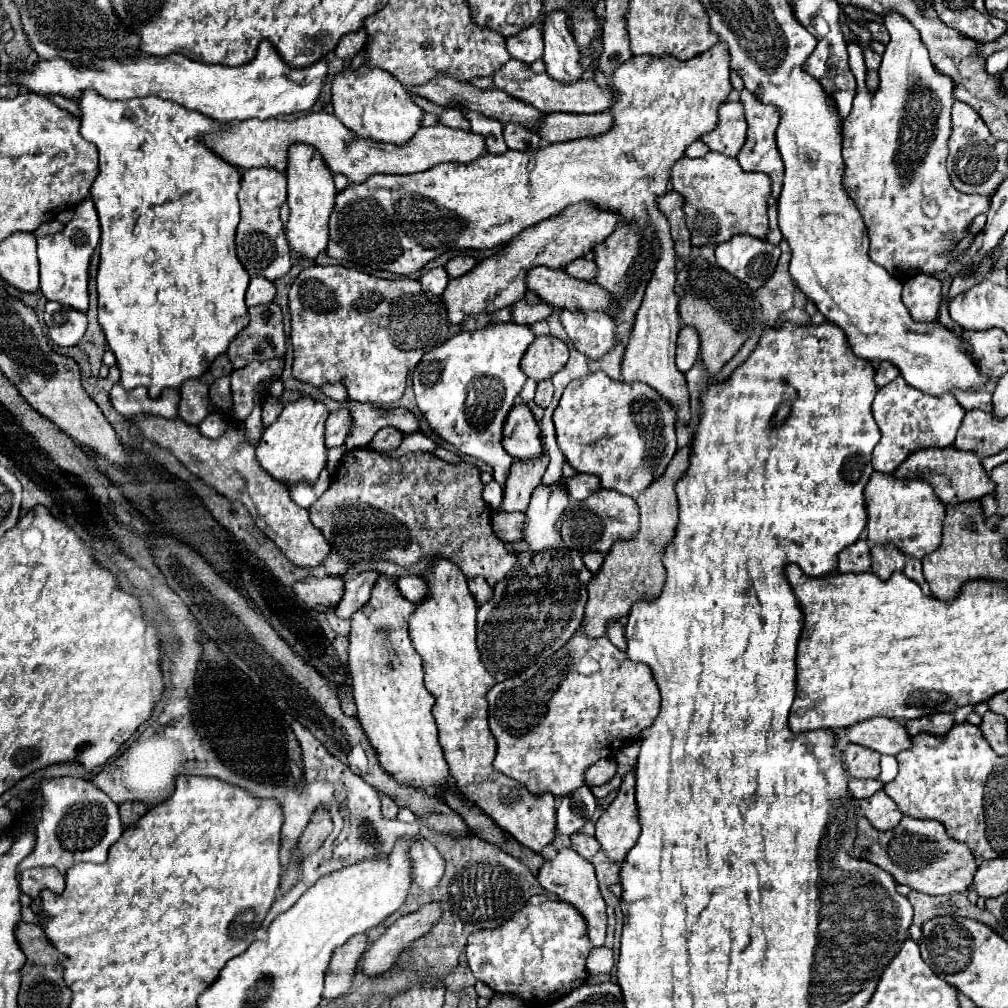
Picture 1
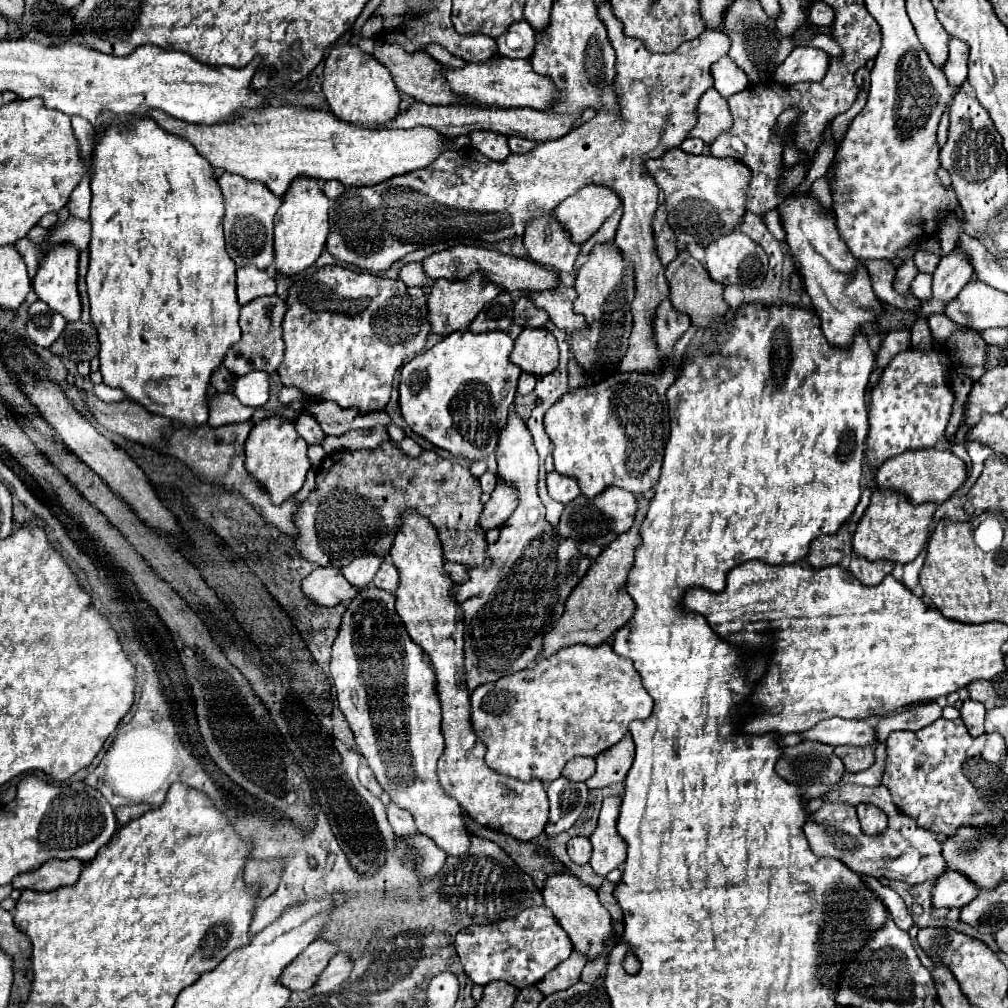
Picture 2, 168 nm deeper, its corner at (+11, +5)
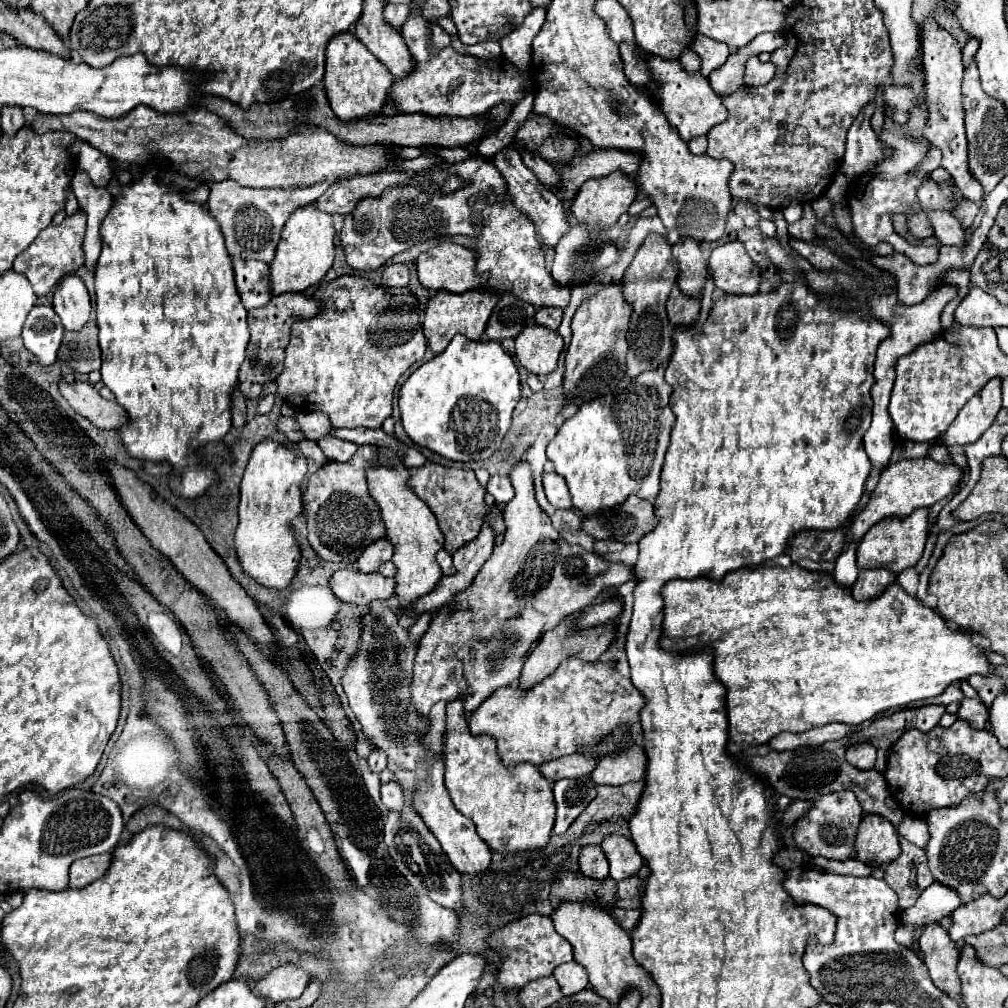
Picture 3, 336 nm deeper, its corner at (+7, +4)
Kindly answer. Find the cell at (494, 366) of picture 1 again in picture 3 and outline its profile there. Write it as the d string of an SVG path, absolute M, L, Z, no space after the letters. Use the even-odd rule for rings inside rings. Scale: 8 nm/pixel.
M457 334L443 354L437 354L433 360L421 364L401 386L399 390L399 410L401 422L407 436L423 448L457 462L473 462L491 458L499 446L503 436L511 426L511 412L521 398L519 374L513 358L501 348L499 342L483 340L473 342L465 336Z

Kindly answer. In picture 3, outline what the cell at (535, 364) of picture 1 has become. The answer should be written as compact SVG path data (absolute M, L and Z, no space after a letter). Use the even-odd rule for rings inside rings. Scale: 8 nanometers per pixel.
M533 324L523 328L523 332L515 338L515 356L517 360L537 376L551 374L557 368L557 358L563 350L563 336Z

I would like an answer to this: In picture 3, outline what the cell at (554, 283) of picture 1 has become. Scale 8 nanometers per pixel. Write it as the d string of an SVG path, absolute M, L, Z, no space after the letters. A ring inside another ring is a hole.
M443 242L421 252L415 260L419 284L427 290L449 290L461 294L481 288L481 278L475 276L475 252L459 244Z

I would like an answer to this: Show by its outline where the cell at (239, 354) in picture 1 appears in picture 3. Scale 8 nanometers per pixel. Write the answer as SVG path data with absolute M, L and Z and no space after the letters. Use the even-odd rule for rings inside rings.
M293 294L293 296L275 296L269 300L267 306L249 310L247 314L247 324L251 332L251 342L247 348L247 358L239 370L239 382L273 382L281 370L283 370L283 350L289 344L289 334L291 334L291 324L303 314L317 314L321 310L321 304L305 294Z

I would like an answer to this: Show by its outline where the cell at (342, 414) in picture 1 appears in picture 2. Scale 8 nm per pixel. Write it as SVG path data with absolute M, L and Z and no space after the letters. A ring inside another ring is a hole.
M307 411L297 417L295 425L297 425L297 433L299 433L309 445L321 445L321 443L323 443L325 433L321 431L317 419L313 419L313 415L309 415Z

